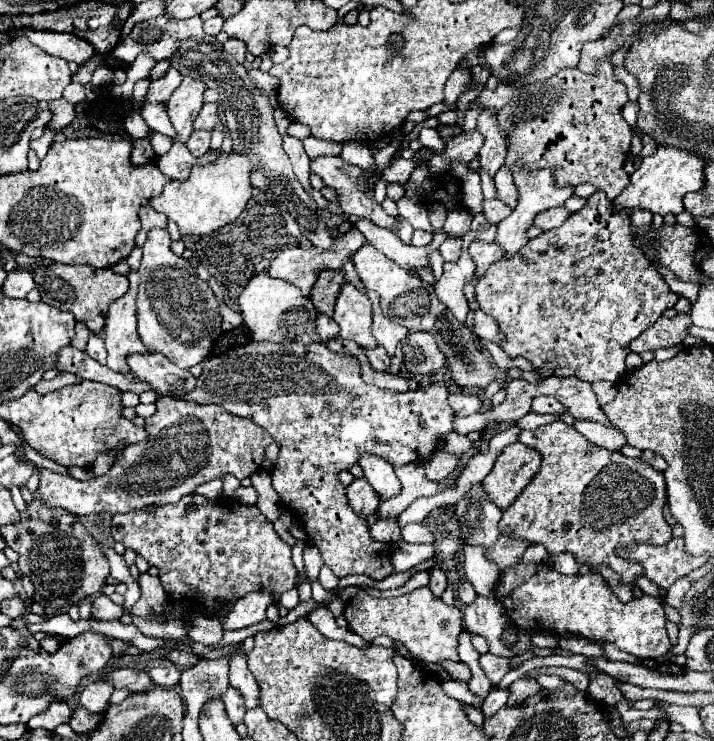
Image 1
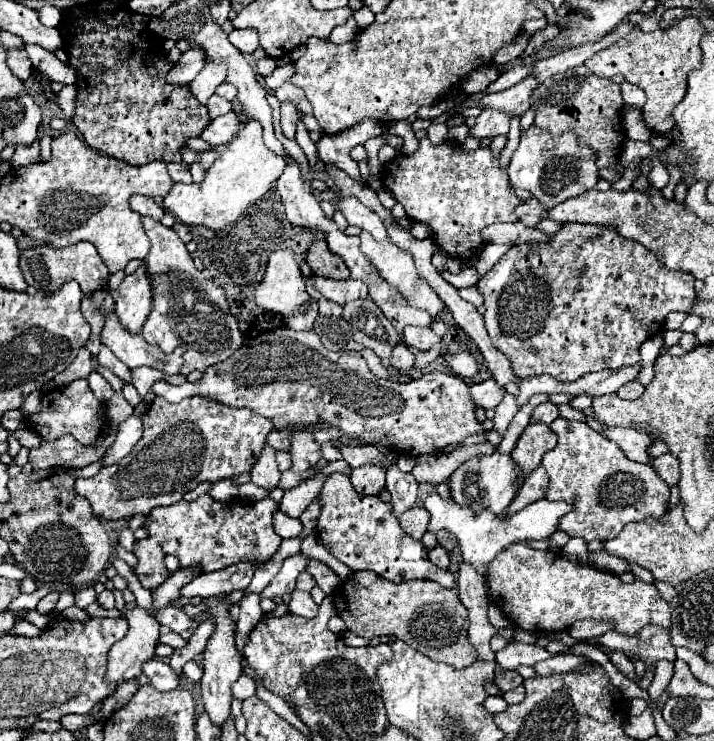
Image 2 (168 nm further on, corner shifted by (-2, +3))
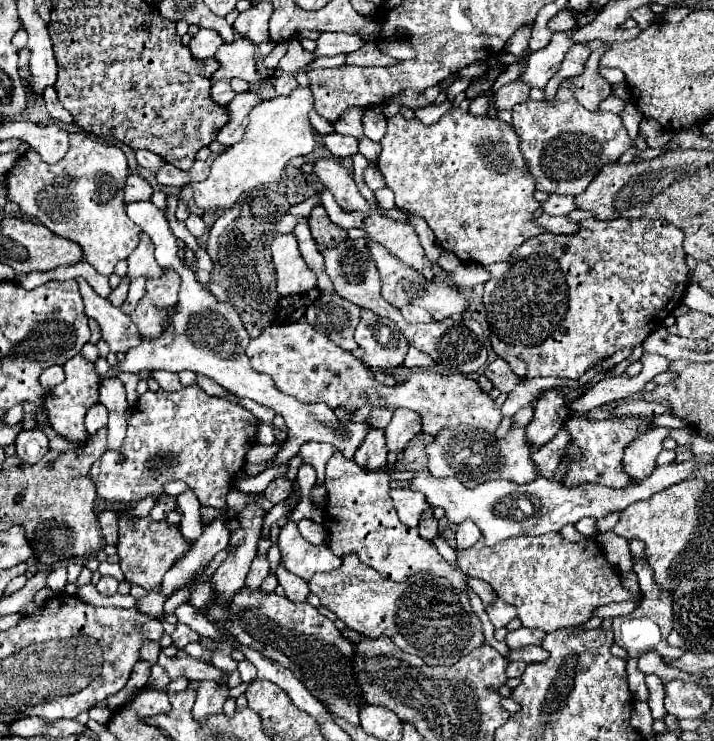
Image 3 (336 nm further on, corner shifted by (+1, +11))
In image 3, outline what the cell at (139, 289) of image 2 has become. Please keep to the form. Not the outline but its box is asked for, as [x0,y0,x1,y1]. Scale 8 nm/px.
[127,233,163,281]

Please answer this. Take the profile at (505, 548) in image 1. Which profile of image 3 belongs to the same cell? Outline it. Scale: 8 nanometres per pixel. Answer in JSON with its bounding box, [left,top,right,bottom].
[533,429,569,481]

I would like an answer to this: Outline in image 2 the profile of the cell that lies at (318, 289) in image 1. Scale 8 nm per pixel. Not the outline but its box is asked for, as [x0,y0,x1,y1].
[306,239,350,279]

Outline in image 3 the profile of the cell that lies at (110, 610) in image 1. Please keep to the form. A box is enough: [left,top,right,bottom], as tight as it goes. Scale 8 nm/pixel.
[97,577,117,595]

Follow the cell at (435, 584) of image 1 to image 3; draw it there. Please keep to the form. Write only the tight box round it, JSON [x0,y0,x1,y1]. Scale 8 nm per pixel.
[419,509,439,543]

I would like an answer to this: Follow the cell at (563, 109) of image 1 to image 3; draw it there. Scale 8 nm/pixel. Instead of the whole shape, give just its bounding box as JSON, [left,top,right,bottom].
[567,47,611,111]

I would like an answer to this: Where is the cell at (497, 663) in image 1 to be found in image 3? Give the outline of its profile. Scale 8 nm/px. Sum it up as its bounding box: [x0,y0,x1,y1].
[505,627,545,649]

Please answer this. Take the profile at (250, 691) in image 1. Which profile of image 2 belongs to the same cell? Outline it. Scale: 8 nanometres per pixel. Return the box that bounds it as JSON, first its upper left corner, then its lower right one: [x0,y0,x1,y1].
[236,593,262,651]

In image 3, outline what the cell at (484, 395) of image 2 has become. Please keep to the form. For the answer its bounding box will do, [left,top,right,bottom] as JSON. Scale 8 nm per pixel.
[485,357,521,393]

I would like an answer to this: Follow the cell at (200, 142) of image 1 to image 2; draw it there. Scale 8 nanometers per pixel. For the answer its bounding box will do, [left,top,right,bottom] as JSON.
[202,111,242,147]

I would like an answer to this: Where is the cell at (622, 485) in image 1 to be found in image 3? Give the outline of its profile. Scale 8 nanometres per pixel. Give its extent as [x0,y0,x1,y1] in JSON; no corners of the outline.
[563,415,651,489]

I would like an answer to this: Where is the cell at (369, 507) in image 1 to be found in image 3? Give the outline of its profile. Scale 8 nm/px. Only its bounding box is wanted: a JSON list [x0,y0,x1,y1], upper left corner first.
[353,429,387,471]

